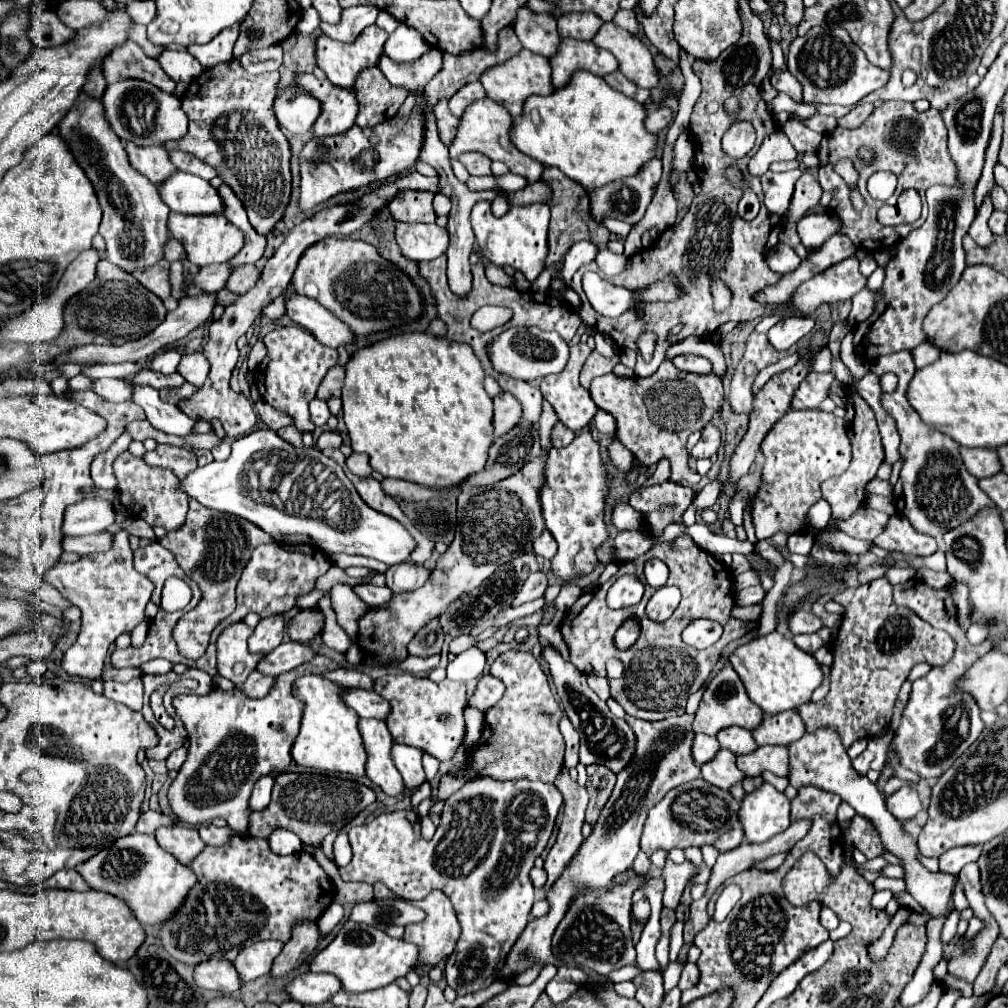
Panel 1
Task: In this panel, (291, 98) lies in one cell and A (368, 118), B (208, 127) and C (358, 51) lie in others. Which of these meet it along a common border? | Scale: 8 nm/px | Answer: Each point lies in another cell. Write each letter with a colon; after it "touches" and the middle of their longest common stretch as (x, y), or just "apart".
A: apart
B: touches (274, 116)
C: apart

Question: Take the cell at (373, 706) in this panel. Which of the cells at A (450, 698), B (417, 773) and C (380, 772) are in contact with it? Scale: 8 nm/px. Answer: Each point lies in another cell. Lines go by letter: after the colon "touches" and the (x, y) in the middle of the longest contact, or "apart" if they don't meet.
A: touches (386, 700)
B: apart
C: touches (373, 719)

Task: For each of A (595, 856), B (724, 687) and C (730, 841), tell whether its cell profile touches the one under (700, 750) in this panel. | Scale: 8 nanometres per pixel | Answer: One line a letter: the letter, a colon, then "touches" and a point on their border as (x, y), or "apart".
A: touches (692, 753)
B: touches (706, 734)
C: apart

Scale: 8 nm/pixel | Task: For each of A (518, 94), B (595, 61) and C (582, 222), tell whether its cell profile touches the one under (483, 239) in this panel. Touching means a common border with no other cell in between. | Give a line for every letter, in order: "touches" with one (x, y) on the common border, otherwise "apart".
A: apart
B: apart
C: touches (547, 234)

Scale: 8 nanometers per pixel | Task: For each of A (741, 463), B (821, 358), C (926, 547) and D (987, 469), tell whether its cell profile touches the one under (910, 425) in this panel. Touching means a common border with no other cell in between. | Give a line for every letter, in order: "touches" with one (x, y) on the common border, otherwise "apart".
A: apart
B: apart
C: touches (914, 527)
D: touches (966, 465)

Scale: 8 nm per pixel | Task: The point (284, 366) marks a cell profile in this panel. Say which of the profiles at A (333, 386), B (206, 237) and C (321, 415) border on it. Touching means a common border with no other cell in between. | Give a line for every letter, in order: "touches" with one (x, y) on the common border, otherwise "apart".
A: touches (322, 379)
B: apart
C: touches (310, 413)

